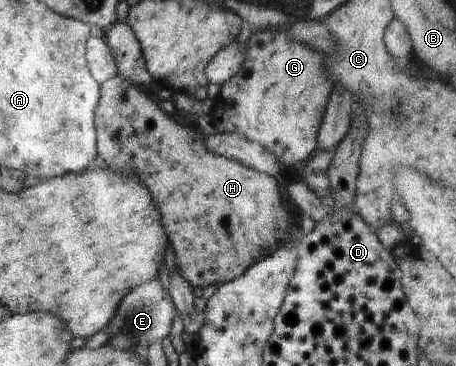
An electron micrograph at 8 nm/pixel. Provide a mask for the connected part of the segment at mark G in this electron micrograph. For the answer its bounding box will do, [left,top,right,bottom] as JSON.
[209,29,332,166]

